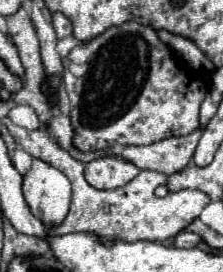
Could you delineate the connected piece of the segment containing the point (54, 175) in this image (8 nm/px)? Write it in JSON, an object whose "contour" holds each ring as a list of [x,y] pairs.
{"contour":[[[33,159],[31,169],[23,175],[23,195],[31,213],[45,225],[59,225],[71,201],[69,179],[49,163]]]}

